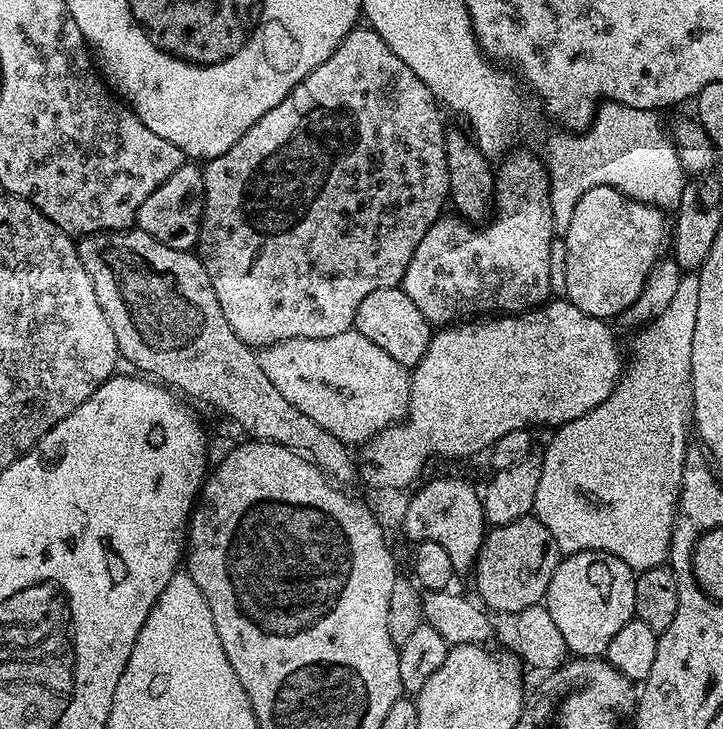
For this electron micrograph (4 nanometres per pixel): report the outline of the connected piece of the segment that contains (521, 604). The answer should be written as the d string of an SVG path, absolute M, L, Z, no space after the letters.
M535 514L518 518L506 526L495 526L485 535L484 545L476 555L475 595L479 603L493 613L515 614L526 610L543 601L561 559L561 550L550 530Z

